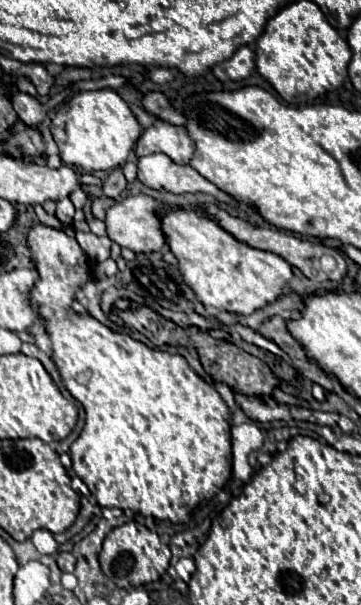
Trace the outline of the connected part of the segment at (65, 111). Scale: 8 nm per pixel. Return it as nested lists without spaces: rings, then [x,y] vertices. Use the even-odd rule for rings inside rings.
[[[86,90],[64,102],[52,118],[50,132],[60,148],[64,164],[94,170],[112,170],[126,162],[132,146],[140,138],[140,124],[128,104],[114,90]],[[66,134],[66,142],[64,142]]]

